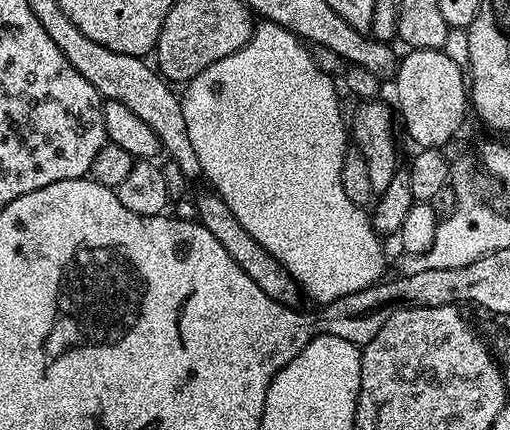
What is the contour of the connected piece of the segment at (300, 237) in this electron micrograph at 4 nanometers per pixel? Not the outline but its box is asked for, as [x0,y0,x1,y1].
[180,23,386,306]

